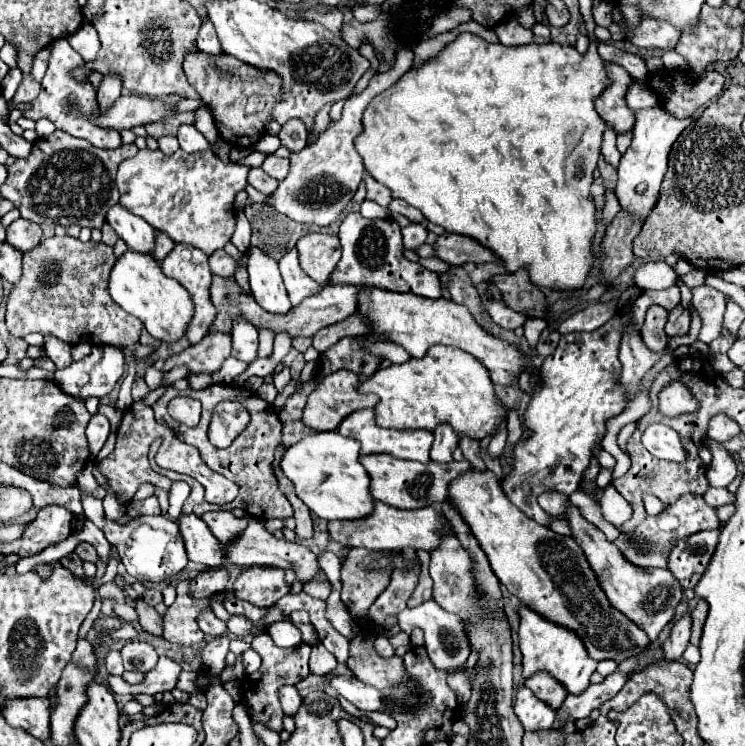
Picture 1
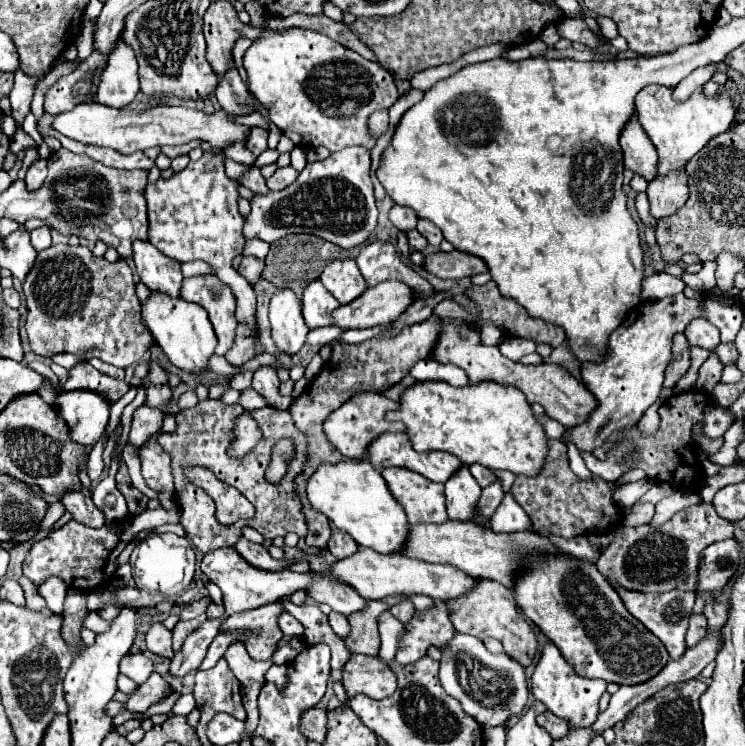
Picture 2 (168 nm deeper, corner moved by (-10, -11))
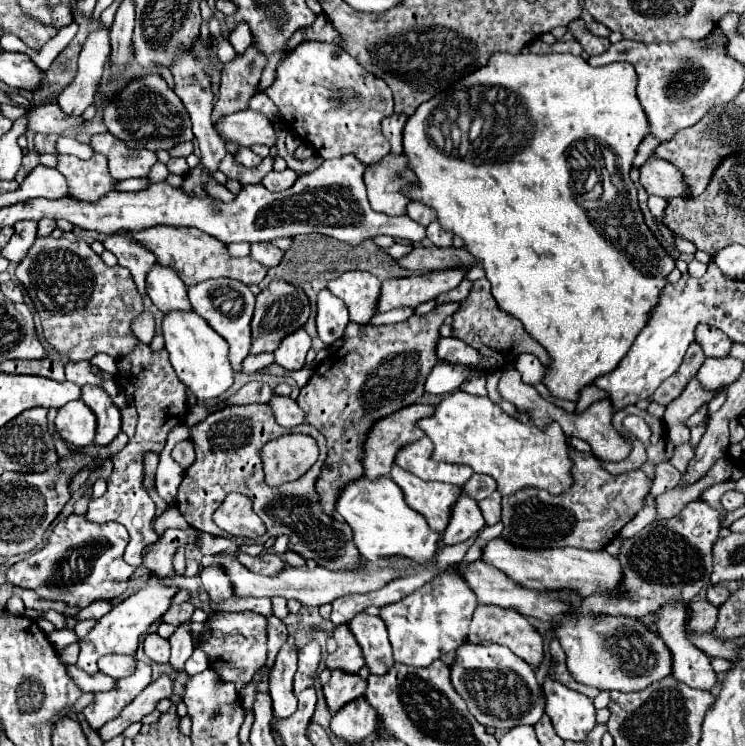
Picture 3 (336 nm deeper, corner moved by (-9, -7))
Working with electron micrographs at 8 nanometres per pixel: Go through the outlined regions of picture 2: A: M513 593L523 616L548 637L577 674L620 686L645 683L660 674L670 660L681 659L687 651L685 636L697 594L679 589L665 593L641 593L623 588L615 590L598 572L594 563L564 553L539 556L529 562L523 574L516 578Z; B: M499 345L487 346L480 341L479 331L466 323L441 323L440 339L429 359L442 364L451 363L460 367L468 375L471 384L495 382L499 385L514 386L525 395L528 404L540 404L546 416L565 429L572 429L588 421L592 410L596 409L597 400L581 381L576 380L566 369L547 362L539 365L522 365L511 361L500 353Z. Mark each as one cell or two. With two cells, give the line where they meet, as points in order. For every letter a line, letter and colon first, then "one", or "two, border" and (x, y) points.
A: two, border (617, 590), (625, 608), (661, 642), (671, 659)
B: one

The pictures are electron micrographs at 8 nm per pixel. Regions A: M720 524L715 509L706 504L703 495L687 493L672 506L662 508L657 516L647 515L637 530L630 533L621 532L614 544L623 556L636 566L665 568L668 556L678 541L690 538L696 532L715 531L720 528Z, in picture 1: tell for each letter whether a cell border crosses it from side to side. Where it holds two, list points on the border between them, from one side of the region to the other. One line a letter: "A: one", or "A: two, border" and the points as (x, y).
A: one

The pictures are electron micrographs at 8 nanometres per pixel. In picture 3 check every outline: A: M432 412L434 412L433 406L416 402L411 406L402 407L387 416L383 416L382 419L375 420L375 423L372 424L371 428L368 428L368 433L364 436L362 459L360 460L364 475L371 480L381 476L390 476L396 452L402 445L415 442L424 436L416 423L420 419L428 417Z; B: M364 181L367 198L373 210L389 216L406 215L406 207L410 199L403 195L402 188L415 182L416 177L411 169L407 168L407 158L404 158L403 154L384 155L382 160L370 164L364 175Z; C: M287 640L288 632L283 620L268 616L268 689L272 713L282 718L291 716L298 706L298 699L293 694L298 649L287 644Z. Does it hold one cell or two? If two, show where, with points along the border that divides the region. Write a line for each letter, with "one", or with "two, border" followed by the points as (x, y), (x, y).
A: one
B: one
C: two, border (286, 643), (278, 650), (273, 663), (268, 669)

